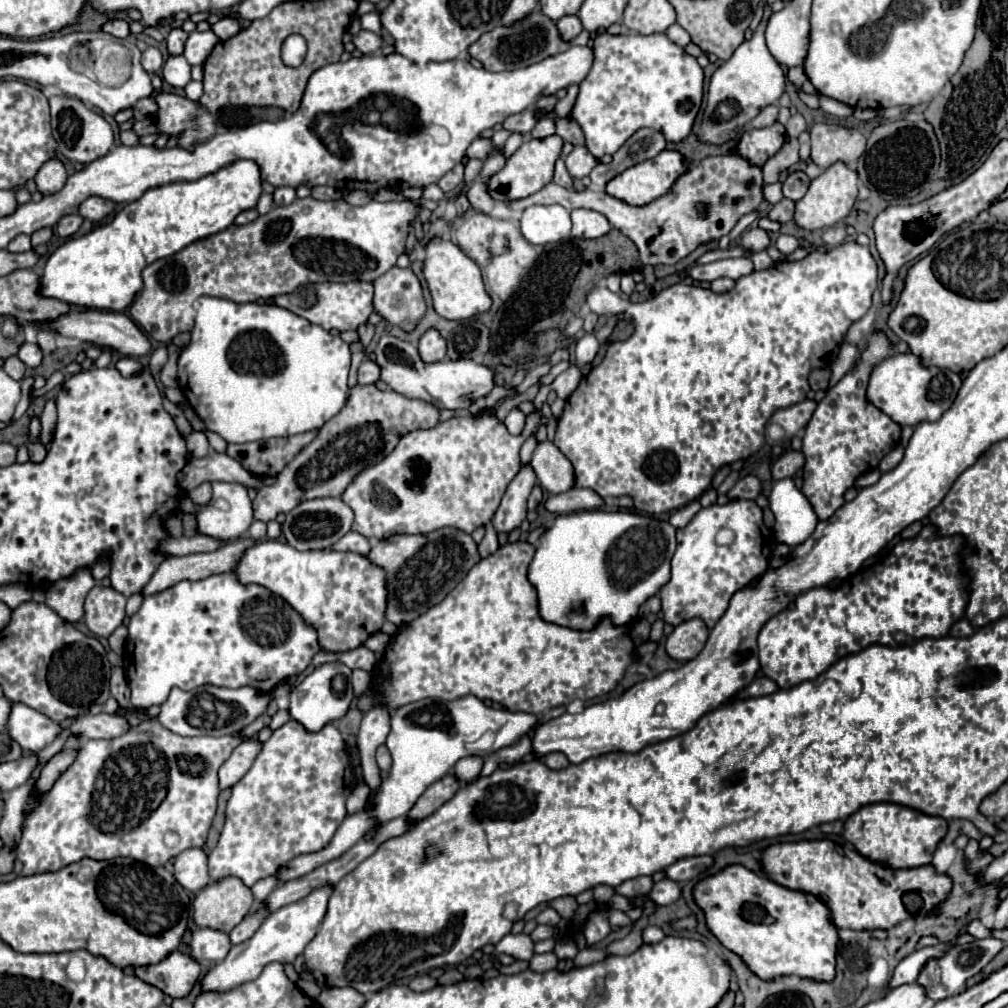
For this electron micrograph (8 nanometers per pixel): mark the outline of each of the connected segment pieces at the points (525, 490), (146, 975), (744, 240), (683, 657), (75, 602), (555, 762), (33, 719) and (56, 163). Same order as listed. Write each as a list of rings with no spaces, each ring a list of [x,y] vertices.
[[[527,465],[519,471],[519,475],[509,483],[501,505],[493,517],[493,527],[497,533],[511,533],[519,529],[527,515],[527,497],[537,483],[533,469]]]
[[[173,951],[155,965],[137,967],[135,975],[175,999],[189,995],[189,991],[195,987],[201,975],[201,965],[193,961],[189,955],[181,951]]]
[[[759,227],[749,229],[741,237],[741,245],[749,251],[765,251],[769,247],[769,233],[759,229]]]
[[[689,619],[673,629],[673,633],[665,641],[667,655],[673,661],[687,663],[687,659],[695,659],[707,641],[709,629],[701,619]]]
[[[79,569],[71,579],[61,579],[45,593],[45,605],[49,605],[67,623],[79,623],[83,619],[83,603],[87,591],[95,585],[89,569]]]
[[[551,753],[551,755],[547,755],[543,761],[545,761],[545,765],[547,765],[549,769],[555,769],[555,771],[565,769],[565,767],[569,765],[567,757],[565,757],[565,755],[561,755],[561,753]]]
[[[23,703],[11,705],[11,713],[7,719],[7,735],[11,735],[11,739],[15,739],[25,751],[41,751],[57,737],[57,733],[59,725],[43,713]]]
[[[57,157],[49,159],[47,163],[43,163],[41,169],[35,175],[37,189],[43,195],[51,195],[51,193],[59,191],[65,185],[65,179],[67,179],[67,169],[61,163],[61,159],[57,159]]]

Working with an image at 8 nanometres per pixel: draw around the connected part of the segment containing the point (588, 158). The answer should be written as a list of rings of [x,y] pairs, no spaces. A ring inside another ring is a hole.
[[[585,145],[573,147],[573,151],[565,157],[567,171],[569,171],[571,177],[575,177],[575,179],[581,179],[581,177],[589,175],[591,169],[593,169],[597,163],[599,163],[599,161],[589,153],[589,149],[587,149]]]

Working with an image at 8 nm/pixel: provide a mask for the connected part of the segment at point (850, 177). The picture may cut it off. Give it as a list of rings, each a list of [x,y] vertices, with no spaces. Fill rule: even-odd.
[[[833,163],[823,175],[819,175],[817,179],[811,181],[805,197],[795,203],[795,207],[797,207],[795,223],[803,229],[813,231],[813,229],[831,227],[831,225],[839,223],[841,219],[845,219],[847,213],[853,209],[857,193],[859,193],[857,181],[859,181],[859,175],[857,175],[855,169],[847,167],[845,163]]]

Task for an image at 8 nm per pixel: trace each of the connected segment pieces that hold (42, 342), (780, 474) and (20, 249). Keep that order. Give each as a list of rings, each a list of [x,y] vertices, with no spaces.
[[[39,331],[39,333],[37,333],[37,345],[41,347],[41,351],[43,351],[45,355],[53,353],[53,351],[55,351],[55,335],[49,333],[49,331]]]
[[[789,451],[771,467],[771,477],[773,481],[793,477],[799,467],[803,467],[803,455],[799,451]]]
[[[17,235],[7,247],[7,251],[11,251],[11,253],[25,253],[29,249],[31,249],[31,237],[29,235]]]

